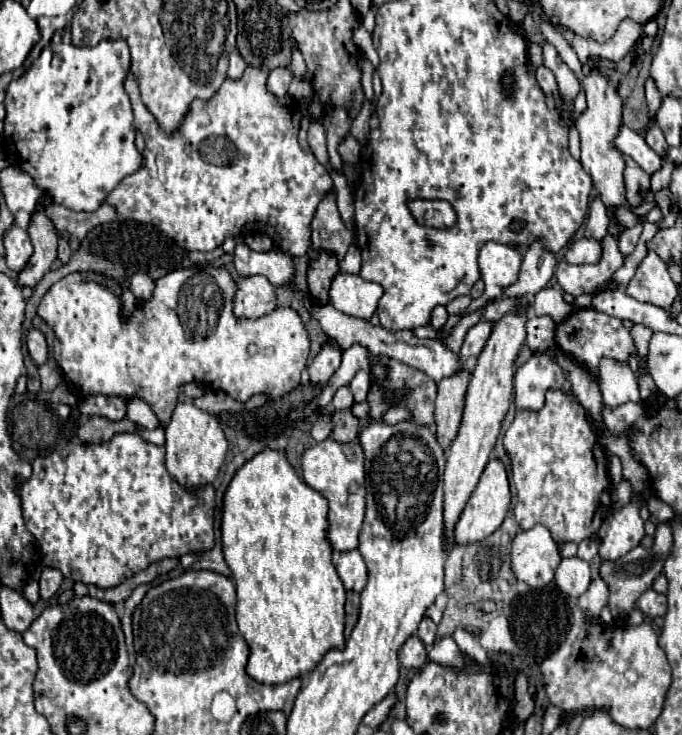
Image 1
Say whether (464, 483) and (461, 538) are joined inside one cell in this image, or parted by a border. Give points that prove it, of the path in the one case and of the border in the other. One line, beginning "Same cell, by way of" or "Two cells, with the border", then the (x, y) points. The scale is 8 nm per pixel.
Two cells, with the border (454, 544), (455, 525), (469, 497), (477, 488), (477, 483), (487, 463), (493, 456)

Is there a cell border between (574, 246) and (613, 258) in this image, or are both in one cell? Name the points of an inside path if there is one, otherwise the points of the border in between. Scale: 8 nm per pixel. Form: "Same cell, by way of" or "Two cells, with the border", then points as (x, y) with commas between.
Two cells, with the border (560, 258), (567, 261), (567, 263), (570, 263), (571, 265), (595, 264), (596, 262), (599, 262), (599, 259), (602, 255), (601, 242)

